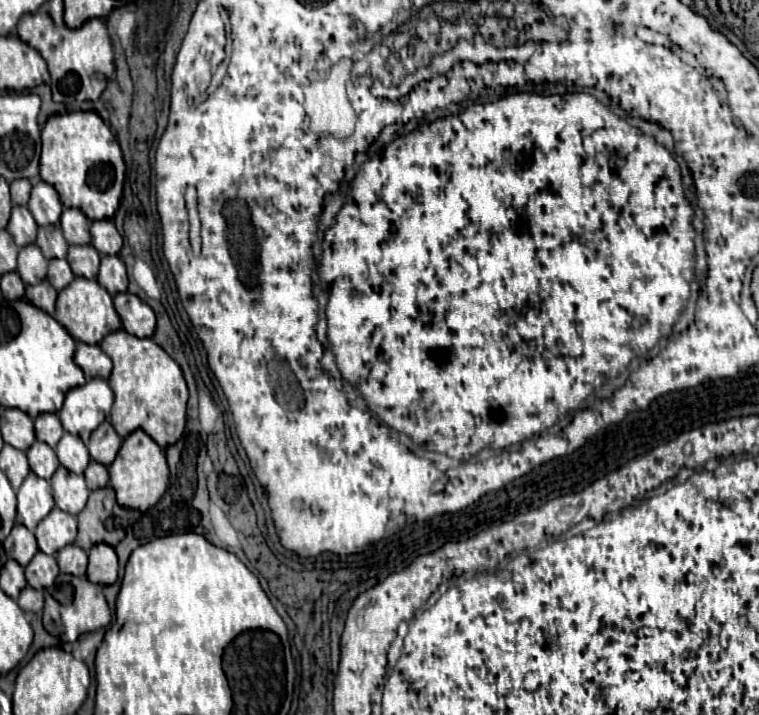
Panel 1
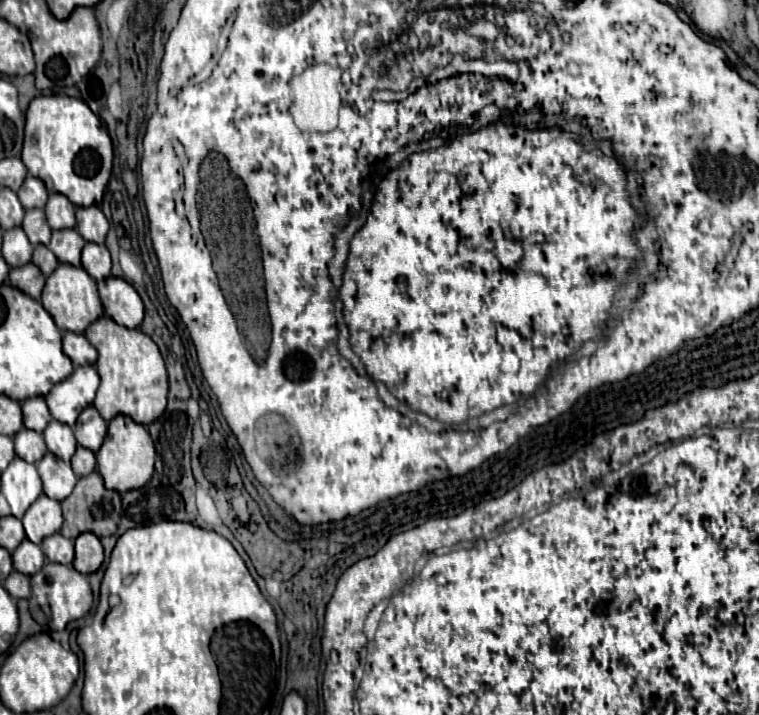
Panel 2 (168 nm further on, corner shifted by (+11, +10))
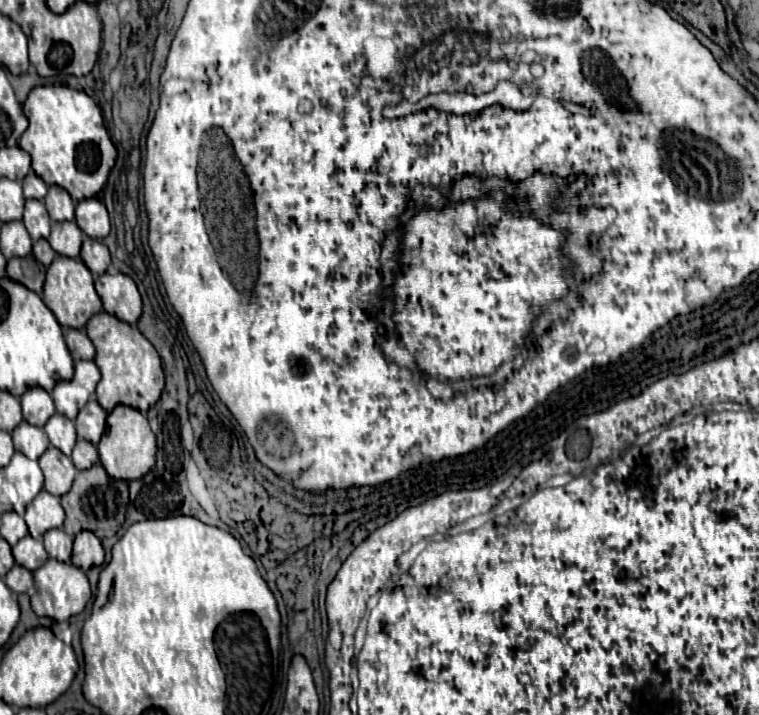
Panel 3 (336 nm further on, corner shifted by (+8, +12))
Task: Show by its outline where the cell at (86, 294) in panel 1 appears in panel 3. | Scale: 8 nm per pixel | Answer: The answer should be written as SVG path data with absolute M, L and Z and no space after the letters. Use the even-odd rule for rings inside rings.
M56 256L56 260L48 266L44 282L44 304L52 310L62 328L76 328L76 330L84 328L86 322L102 310L102 302L94 290L94 280L86 264L82 260L68 256Z

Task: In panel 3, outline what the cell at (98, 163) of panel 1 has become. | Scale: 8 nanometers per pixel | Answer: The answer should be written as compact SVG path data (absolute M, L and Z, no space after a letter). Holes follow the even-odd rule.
M52 84L52 86L32 88L32 92L28 94L22 108L24 108L24 114L30 122L30 126L20 136L20 148L32 156L32 170L48 186L58 184L64 190L68 190L68 194L76 202L84 200L84 198L94 198L106 184L106 178L116 160L116 146L112 144L112 140L104 128L104 118L102 118L100 106L82 90L72 90L62 84Z

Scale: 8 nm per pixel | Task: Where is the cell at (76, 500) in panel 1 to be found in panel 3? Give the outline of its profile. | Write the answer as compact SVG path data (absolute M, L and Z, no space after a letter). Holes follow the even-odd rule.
M48 446L44 456L38 458L38 464L44 472L46 484L44 488L54 494L54 496L62 496L72 488L72 482L76 478L76 466L72 464L72 460L68 456L64 456L58 448Z

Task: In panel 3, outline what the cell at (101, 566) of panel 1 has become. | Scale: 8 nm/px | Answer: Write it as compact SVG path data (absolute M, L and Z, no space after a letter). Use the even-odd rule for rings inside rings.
M84 530L74 538L74 550L72 550L72 564L82 568L84 572L90 570L92 566L100 566L104 562L104 548L100 540Z

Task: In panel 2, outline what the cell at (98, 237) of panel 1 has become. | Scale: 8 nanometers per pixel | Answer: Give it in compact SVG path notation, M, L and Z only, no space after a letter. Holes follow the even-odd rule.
M97 206L77 208L77 232L87 242L103 244L105 236L107 236L107 230L109 230L109 222Z

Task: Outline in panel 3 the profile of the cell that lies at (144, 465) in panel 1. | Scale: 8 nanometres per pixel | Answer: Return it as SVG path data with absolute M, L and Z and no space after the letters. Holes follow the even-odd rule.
M118 404L108 414L106 424L108 424L108 430L104 432L98 444L98 454L100 454L100 464L106 468L108 476L116 480L138 480L140 476L148 474L156 460L156 436L150 430L146 416L136 408Z

